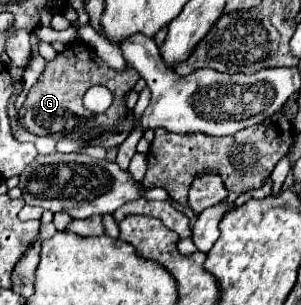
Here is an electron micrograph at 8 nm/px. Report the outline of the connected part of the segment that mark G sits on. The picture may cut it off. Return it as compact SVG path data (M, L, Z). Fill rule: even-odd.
M72 42L72 44L66 44L64 50L52 62L46 62L46 68L40 74L38 82L26 94L26 100L20 108L20 122L28 132L36 136L50 136L56 142L62 138L78 138L88 142L90 138L100 136L102 132L112 128L114 122L126 116L122 98L126 96L128 90L132 90L134 84L136 84L136 72L130 64L126 64L126 68L118 72L110 68L102 58L98 58L92 46L84 42ZM96 84L106 86L114 94L112 106L102 114L90 112L82 104L86 90Z

